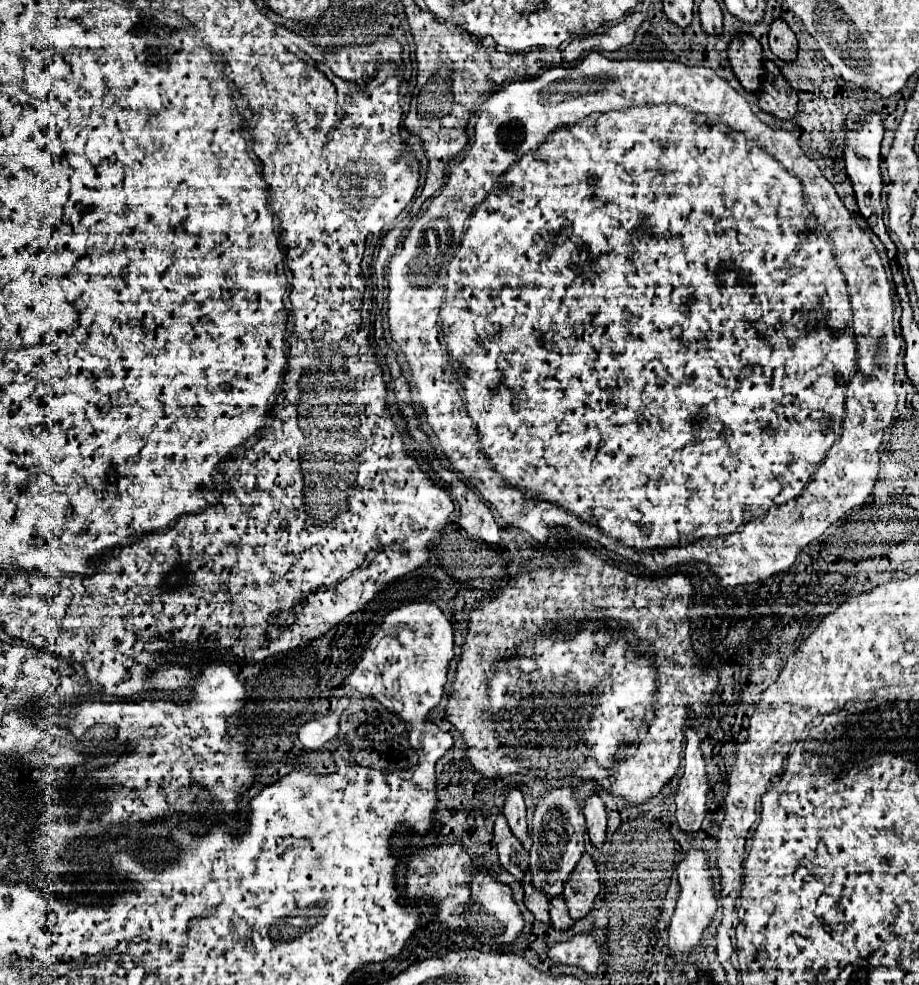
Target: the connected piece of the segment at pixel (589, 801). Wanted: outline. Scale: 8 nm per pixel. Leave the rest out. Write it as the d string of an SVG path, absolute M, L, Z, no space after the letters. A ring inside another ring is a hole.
M594 792L586 798L584 816L586 816L586 826L588 826L588 834L590 834L592 844L602 846L604 832L606 832L606 808L604 808L604 802L600 800L598 792Z

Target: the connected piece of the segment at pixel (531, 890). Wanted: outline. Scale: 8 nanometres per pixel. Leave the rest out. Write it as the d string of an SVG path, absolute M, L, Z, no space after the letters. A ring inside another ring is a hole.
M526 870L524 872L524 878L522 878L522 888L524 888L524 904L526 908L536 916L536 920L540 922L548 922L548 898L542 890L538 890L534 884L532 884L532 872Z

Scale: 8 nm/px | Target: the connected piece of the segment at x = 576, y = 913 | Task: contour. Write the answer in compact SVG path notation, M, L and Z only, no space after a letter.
M588 852L582 854L580 862L572 870L570 878L564 882L564 900L570 912L572 920L582 918L586 912L592 910L592 902L596 894L600 892L600 882L598 882L598 870Z

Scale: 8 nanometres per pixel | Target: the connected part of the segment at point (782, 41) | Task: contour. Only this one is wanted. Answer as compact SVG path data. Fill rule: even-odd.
M782 18L772 20L770 32L768 32L768 42L770 42L770 50L778 58L782 58L782 60L794 60L796 58L796 50L798 50L796 36Z

